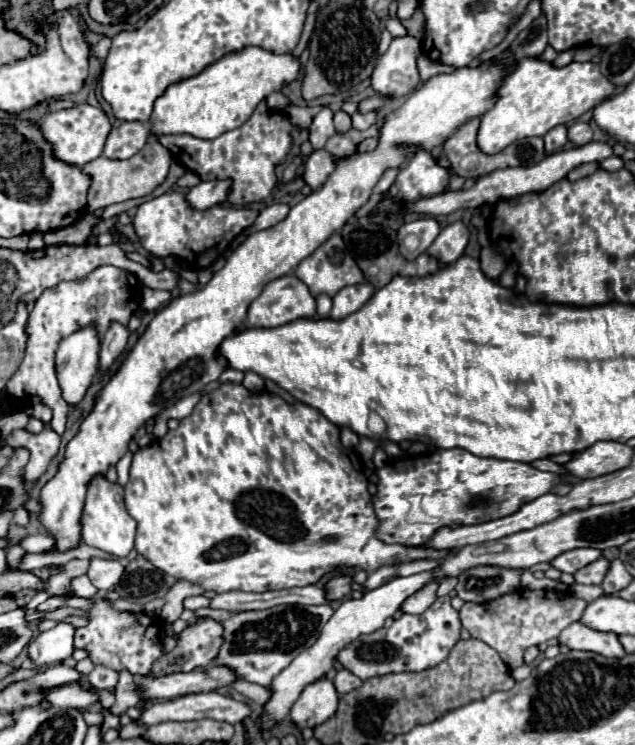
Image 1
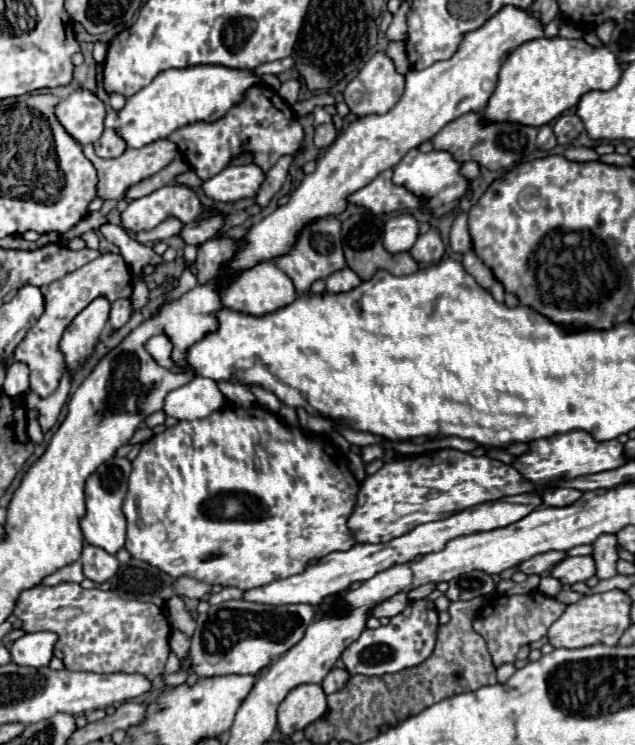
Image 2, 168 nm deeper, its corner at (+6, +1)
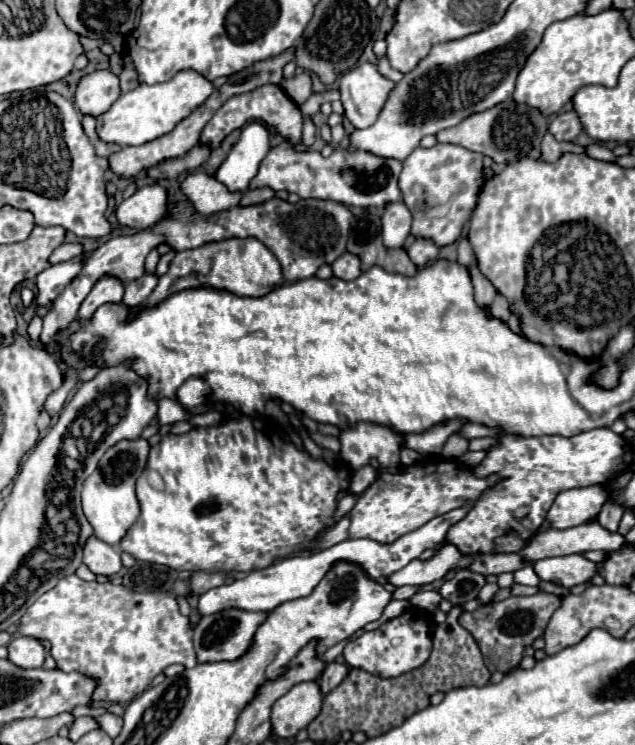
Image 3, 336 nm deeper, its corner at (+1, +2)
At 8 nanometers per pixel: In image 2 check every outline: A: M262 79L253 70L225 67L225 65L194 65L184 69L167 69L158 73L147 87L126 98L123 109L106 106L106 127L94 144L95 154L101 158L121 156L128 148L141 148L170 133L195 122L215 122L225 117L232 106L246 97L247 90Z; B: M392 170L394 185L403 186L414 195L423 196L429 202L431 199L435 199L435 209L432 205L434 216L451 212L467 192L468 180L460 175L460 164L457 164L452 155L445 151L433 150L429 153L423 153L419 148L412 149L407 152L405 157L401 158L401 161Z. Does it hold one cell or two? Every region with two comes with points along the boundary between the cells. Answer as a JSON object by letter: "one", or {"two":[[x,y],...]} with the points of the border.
{"A":{"two":[[106,128],[112,127],[126,142],[128,147]]},"B":"one"}

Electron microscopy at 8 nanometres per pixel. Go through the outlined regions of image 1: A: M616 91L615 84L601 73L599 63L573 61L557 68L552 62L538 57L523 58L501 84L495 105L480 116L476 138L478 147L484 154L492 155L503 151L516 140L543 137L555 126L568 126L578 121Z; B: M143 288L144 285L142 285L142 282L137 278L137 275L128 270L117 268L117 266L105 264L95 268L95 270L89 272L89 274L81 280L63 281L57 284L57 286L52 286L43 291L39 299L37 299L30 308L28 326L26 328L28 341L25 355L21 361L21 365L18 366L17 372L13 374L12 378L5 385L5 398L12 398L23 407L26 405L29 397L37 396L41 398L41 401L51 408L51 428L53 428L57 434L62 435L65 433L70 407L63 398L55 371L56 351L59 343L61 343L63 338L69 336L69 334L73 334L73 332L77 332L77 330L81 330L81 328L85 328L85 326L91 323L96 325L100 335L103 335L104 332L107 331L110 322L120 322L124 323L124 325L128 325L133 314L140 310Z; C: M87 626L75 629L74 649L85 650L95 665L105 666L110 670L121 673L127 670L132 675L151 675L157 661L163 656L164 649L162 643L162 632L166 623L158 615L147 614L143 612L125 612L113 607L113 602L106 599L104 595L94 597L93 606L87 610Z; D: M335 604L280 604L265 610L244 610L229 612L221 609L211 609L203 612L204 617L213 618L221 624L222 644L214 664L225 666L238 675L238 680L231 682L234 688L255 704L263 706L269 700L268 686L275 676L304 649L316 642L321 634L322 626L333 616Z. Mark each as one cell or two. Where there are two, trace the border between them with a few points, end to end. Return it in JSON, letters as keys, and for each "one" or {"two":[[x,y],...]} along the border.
{"A":"one","B":"one","C":"one","D":{"two":[[238,679],[253,681],[267,688]]}}

